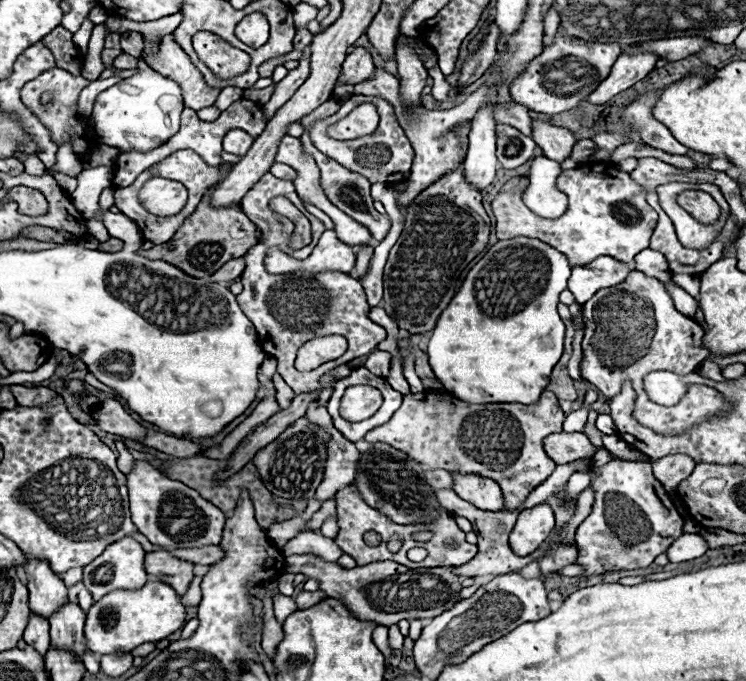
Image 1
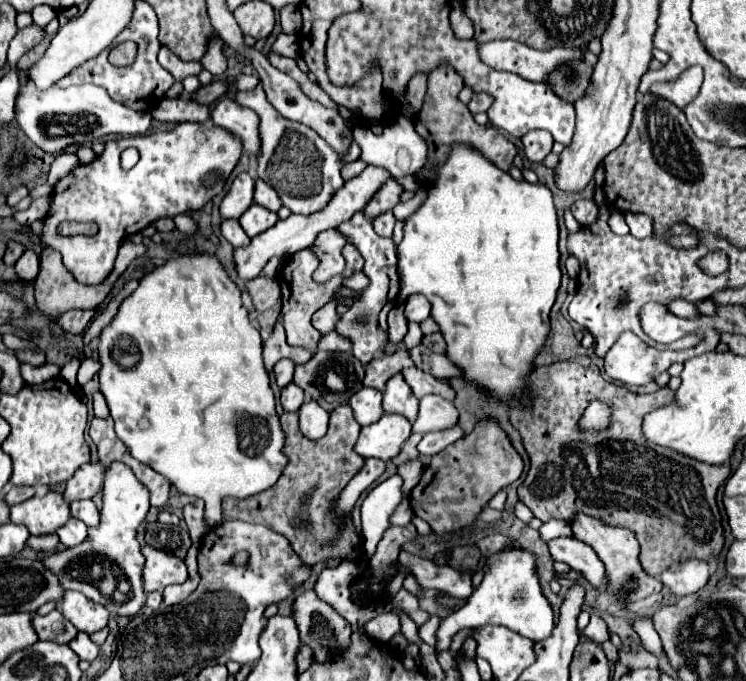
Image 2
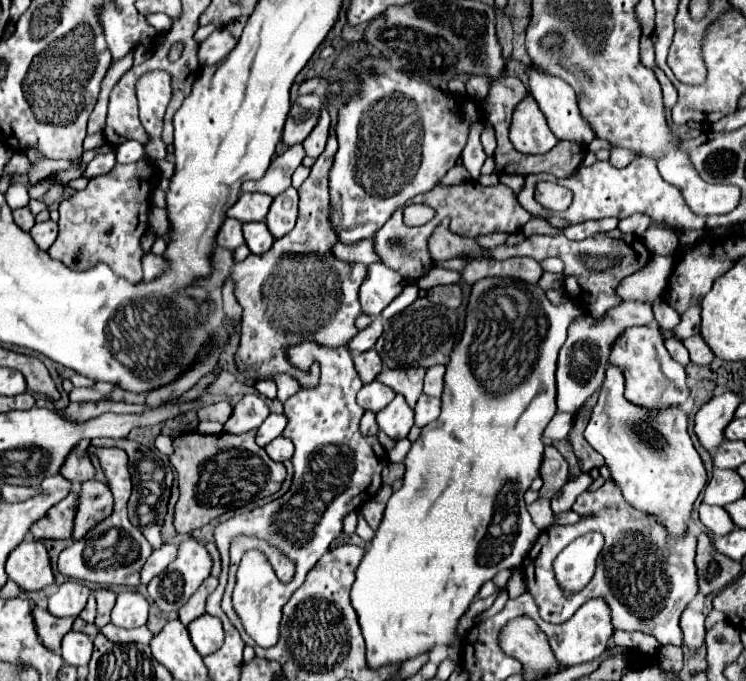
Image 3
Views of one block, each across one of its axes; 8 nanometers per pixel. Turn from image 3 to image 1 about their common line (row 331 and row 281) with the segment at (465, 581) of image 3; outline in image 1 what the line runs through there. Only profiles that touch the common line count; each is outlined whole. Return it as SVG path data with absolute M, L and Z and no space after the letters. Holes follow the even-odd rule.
M536 238L500 240L488 248L484 258L468 272L464 284L440 314L428 344L428 362L442 386L462 402L470 404L524 404L532 406L550 382L550 372L562 356L564 322L556 306L558 294L570 278L568 260L556 248Z

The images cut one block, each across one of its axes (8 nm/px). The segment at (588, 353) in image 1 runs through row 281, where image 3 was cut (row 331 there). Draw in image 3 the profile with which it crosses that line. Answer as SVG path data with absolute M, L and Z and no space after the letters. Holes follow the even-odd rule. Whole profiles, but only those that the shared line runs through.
M634 326L622 334L610 354L610 364L620 366L626 378L626 400L648 410L664 410L672 406L682 406L690 390L686 386L685 367L674 361L666 348L662 350L664 338L658 326Z

